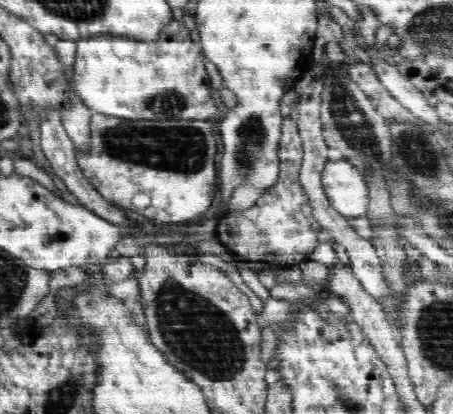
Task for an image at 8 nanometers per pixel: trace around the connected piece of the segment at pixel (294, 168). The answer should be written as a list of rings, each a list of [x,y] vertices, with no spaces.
[[[287,117],[283,120],[282,142],[278,157],[282,174],[278,182],[263,194],[253,207],[237,211],[218,220],[217,239],[237,260],[261,261],[268,266],[297,266],[309,261],[311,251],[325,237],[323,228],[313,216],[311,203],[300,183],[300,169],[304,153],[298,125]]]

